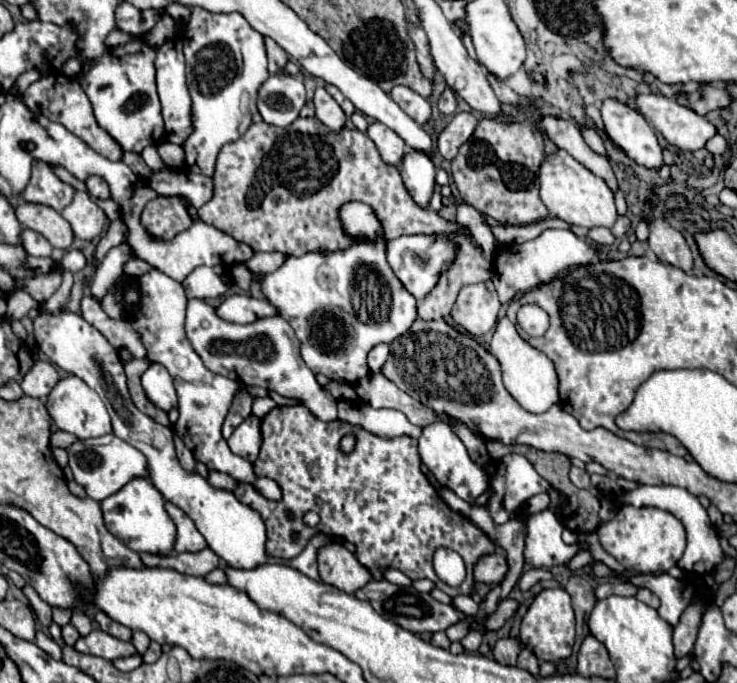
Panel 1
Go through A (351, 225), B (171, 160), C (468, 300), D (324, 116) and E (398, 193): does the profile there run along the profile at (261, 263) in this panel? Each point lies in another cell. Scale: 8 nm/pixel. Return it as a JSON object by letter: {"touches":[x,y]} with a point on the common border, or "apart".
{"A":{"touches":[275,270]},"B":"apart","C":"apart","D":"apart","E":{"touches":[272,251]}}

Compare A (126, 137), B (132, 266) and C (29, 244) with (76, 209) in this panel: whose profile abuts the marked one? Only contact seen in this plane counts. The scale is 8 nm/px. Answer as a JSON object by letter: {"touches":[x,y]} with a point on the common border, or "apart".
{"A":"apart","B":"apart","C":"apart"}

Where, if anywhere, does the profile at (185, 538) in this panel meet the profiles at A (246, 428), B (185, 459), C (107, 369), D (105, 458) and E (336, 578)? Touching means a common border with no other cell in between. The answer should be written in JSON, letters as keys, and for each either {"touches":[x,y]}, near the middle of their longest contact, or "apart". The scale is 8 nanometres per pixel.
{"A":"apart","B":"apart","C":{"touches":[189,518]},"D":"apart","E":"apart"}

